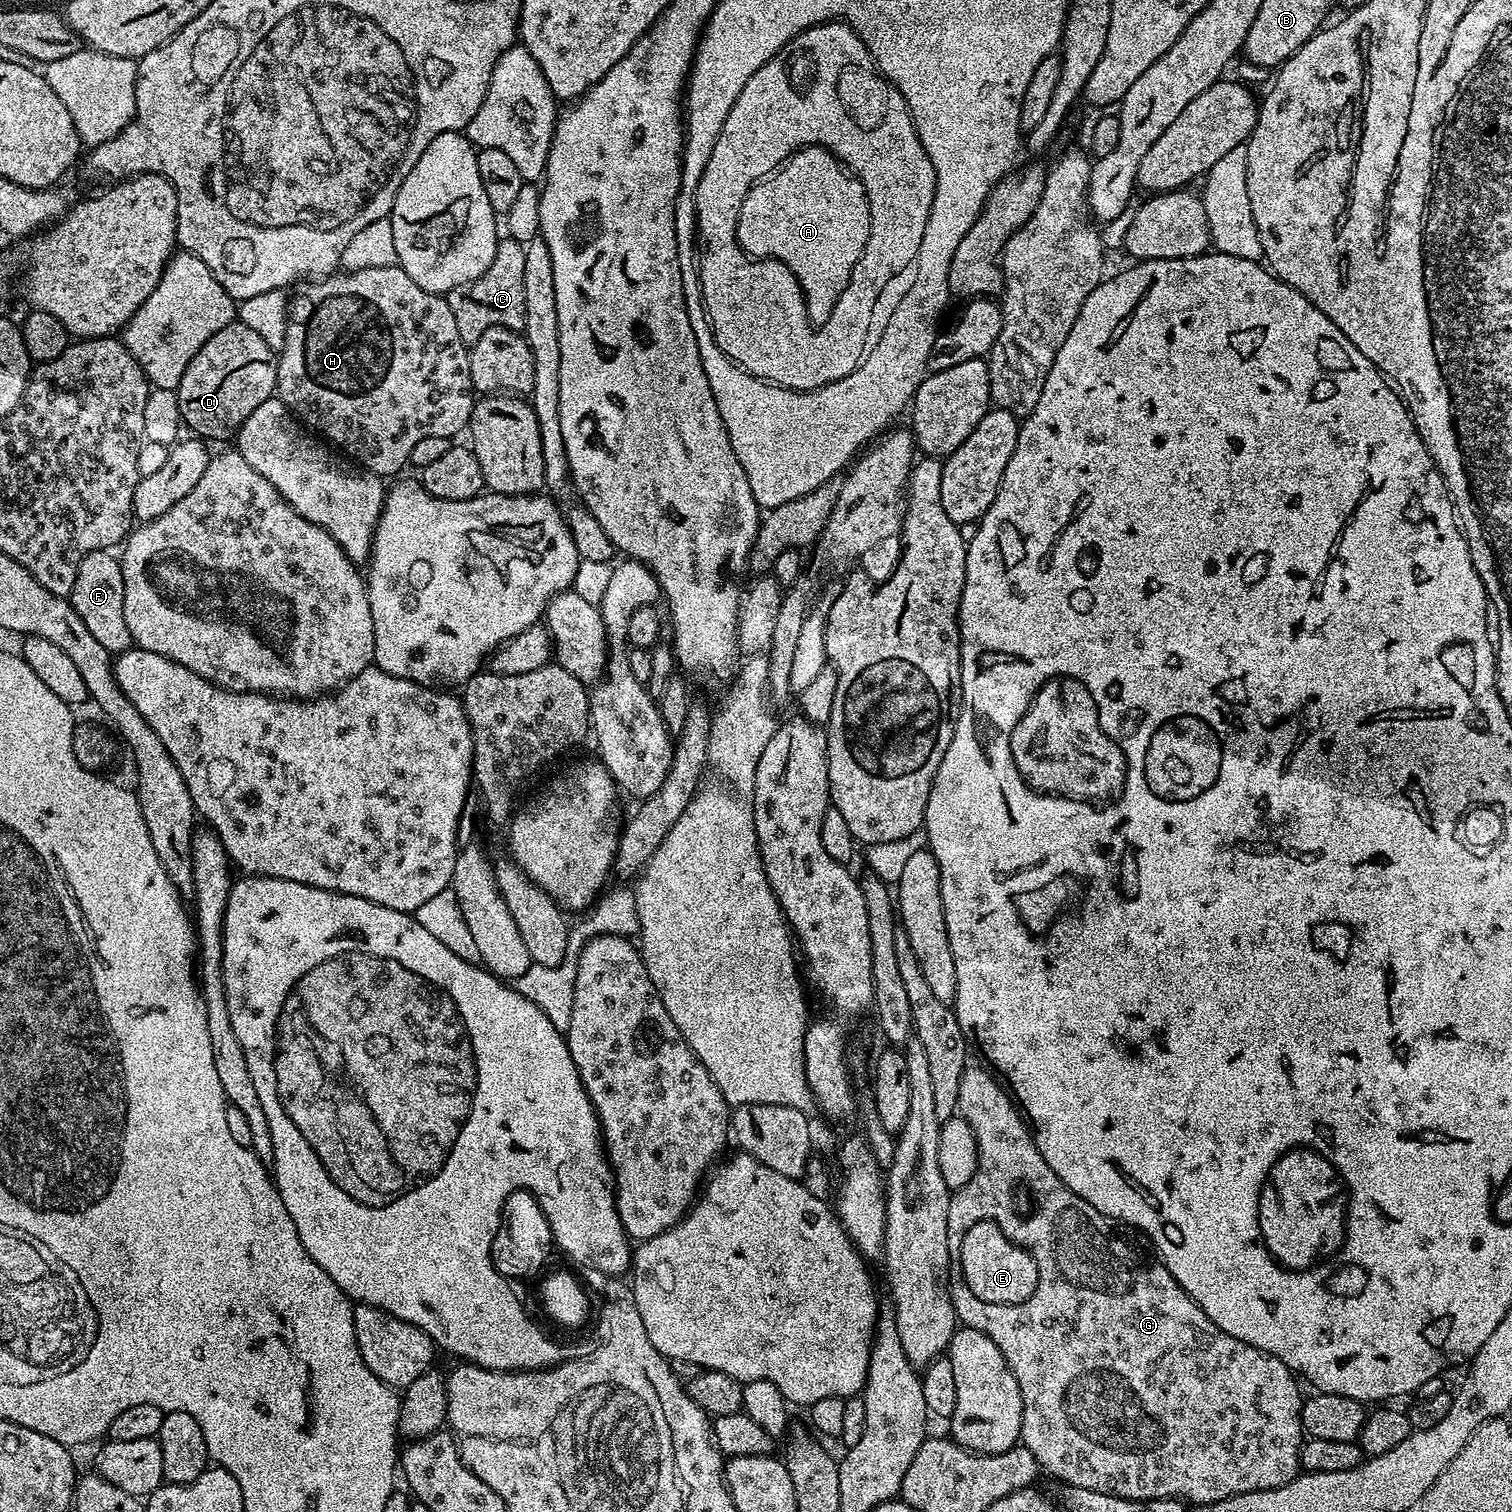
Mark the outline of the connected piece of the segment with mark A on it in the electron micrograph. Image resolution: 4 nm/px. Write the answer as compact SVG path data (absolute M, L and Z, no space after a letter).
M811 144L789 156L771 176L757 182L746 198L742 198L736 233L747 256L758 260L777 260L791 270L804 295L808 321L813 328L821 328L830 319L830 314L834 314L842 290L846 290L858 258L862 258L870 238L870 206L866 190L860 179L849 172L833 152Z

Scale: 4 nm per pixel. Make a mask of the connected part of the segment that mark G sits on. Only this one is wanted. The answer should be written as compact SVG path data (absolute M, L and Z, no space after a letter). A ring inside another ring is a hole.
M965 1067L962 1074L962 1086L958 1086L958 1114L962 1118L966 1118L966 1122L970 1122L970 1130L974 1130L974 1138L978 1142L978 1170L974 1174L974 1178L970 1178L968 1185L951 1193L952 1201L950 1202L950 1210L946 1218L946 1234L948 1235L948 1245L950 1246L948 1292L952 1296L952 1305L956 1311L959 1323L965 1328L973 1328L987 1335L992 1333L992 1302L976 1298L970 1292L969 1283L964 1281L963 1278L963 1234L978 1222L989 1220L996 1223L996 1218L998 1218L996 1224L999 1230L1002 1230L1002 1233L1006 1236L1018 1238L1018 1243L1022 1250L1029 1254L1029 1259L1037 1263L1038 1282L1034 1292L1086 1292L1088 1294L1086 1296L1088 1298L1088 1310L1082 1316L1082 1320L1078 1324L1078 1330L1072 1330L1070 1340L1064 1338L1062 1350L1054 1352L1052 1358L1042 1358L1042 1360L1032 1358L1032 1364L1030 1364L1028 1360L1020 1360L1020 1358L1014 1358L1014 1356L1006 1357L1006 1362L1010 1366L1014 1378L1018 1378L1018 1386L1022 1390L1020 1444L1028 1448L1030 1454L1034 1454L1034 1458L1040 1463L1040 1467L1045 1473L1049 1472L1050 1475L1064 1480L1060 1482L1063 1482L1065 1485L1073 1488L1094 1490L1095 1492L1110 1494L1111 1496L1126 1498L1127 1500L1161 1500L1162 1498L1170 1498L1171 1500L1185 1501L1189 1505L1193 1504L1193 1506L1213 1504L1238 1494L1274 1490L1278 1486L1286 1486L1295 1476L1301 1475L1300 1451L1306 1440L1306 1433L1304 1431L1304 1423L1300 1420L1302 1395L1300 1396L1300 1388L1296 1385L1298 1383L1297 1377L1278 1358L1274 1358L1270 1354L1266 1354L1262 1350L1258 1350L1254 1346L1250 1346L1246 1342L1242 1342L1221 1330L1196 1305L1194 1298L1190 1298L1190 1294L1186 1294L1186 1290L1182 1290L1182 1286L1178 1286L1178 1282L1170 1274L1170 1270L1163 1262L1157 1262L1155 1259L1152 1261L1134 1241L1127 1240L1119 1232L1121 1229L1113 1221L1109 1220L1107 1216L1104 1216L1098 1210L1094 1210L1094 1206L1090 1206L1090 1202L1086 1202L1081 1196L1074 1194L1074 1190L1070 1190L1064 1185L1058 1178L1058 1174L1054 1174L1054 1170L1050 1170L1050 1166L1046 1166L1046 1158L1042 1158L1042 1154L1038 1150L1033 1133L1030 1131L1021 1109L1018 1107L1015 1099L1006 1091L1005 1085L987 1067L984 1067L985 1069L972 1067ZM1022 1174L1028 1180L1032 1176L1032 1182L1036 1184L1036 1190L1040 1188L1044 1198L1048 1200L1044 1212L1038 1214L1030 1224L1024 1222L1024 1220L1020 1220L1020 1222L1014 1220L1014 1214L1012 1214L1010 1192L1012 1192L1012 1186L1022 1178Z

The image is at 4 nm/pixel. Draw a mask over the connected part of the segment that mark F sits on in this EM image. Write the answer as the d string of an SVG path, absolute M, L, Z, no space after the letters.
M111 551L91 552L82 558L78 566L78 578L74 578L74 590L71 594L72 605L86 622L86 630L98 638L101 646L106 646L110 654L127 652L133 647L130 626L126 626L126 610L124 609L124 579L119 559Z

